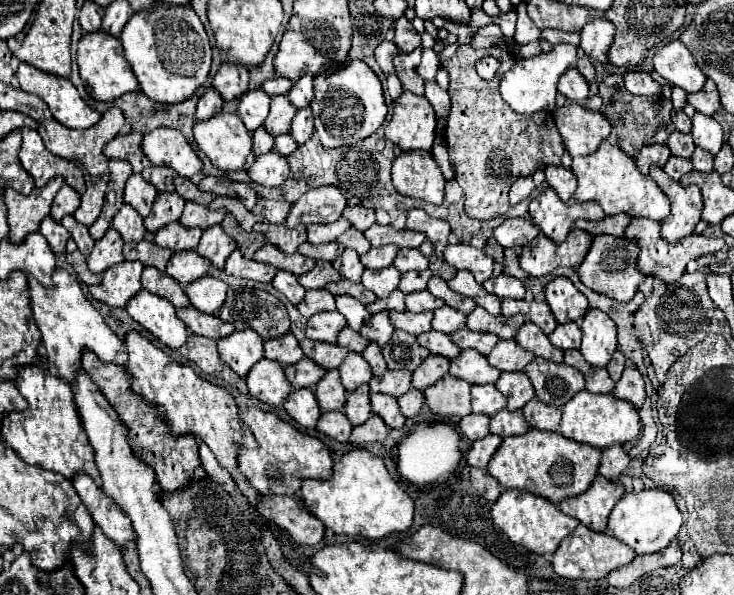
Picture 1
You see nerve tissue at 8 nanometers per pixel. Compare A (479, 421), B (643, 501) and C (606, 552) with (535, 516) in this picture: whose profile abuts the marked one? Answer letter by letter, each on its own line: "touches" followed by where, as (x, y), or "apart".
A: apart
B: apart
C: touches (565, 537)

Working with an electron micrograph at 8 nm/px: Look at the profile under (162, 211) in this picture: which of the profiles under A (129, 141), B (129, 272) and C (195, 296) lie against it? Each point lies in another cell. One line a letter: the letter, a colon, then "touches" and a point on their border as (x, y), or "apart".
A: apart
B: apart
C: apart

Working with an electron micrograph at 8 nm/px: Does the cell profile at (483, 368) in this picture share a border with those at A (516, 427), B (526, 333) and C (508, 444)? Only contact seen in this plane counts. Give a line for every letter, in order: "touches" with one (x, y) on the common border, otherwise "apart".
A: apart
B: apart
C: apart

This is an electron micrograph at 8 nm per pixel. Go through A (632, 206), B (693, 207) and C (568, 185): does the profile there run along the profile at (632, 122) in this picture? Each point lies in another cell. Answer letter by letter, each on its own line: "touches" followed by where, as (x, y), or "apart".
A: touches (619, 148)
B: apart
C: apart

